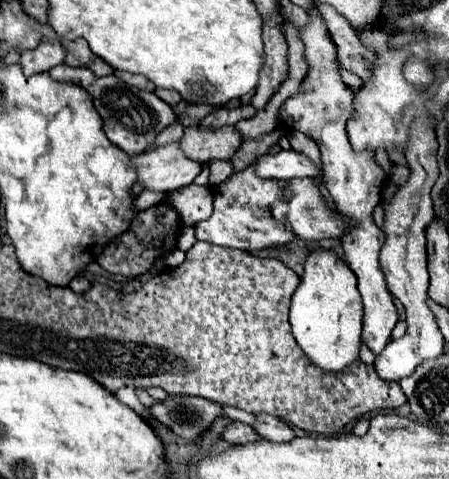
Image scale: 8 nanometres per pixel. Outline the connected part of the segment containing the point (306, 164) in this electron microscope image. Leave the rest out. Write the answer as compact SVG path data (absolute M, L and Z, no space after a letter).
M282 150L276 156L264 154L256 162L256 174L262 178L290 180L290 178L318 178L322 170L296 150Z

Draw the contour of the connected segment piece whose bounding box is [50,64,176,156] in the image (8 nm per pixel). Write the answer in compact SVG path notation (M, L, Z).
M66 64L54 66L50 70L50 76L58 82L76 84L76 86L84 88L86 92L90 92L90 96L94 98L94 106L104 120L104 132L106 132L108 140L112 144L116 144L118 148L122 148L130 156L144 152L154 142L154 138L176 120L172 106L168 106L164 100L160 100L154 92L142 90L142 98L140 98L140 88L130 86L116 76L98 78L88 68L72 68Z

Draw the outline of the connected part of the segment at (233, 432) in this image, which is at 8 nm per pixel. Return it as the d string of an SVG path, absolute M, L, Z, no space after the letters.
M234 422L226 428L224 440L230 444L250 444L250 442L258 442L262 438L250 426L246 426L242 422Z

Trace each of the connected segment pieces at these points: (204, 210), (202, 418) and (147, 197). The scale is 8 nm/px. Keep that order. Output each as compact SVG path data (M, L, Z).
M196 184L168 194L168 202L178 208L178 214L186 226L196 226L198 222L206 220L212 214L212 200L212 190L208 186L200 188Z
M168 396L166 400L152 404L150 414L188 442L200 438L218 416L224 416L216 402L198 396Z
M143 190L134 201L136 213L142 212L156 204L159 204L164 200L164 198L165 194L163 193Z

